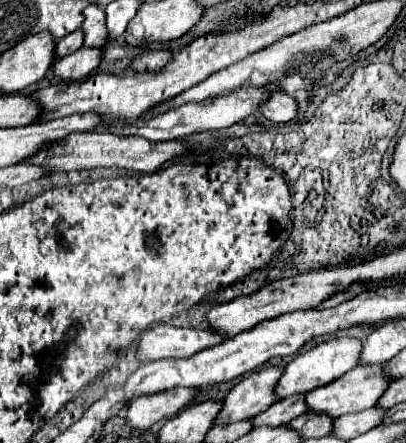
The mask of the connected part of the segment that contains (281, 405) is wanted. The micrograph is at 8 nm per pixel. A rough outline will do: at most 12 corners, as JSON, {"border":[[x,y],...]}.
{"border":[[304,394],[278,400],[254,426],[280,426],[306,414]]}

